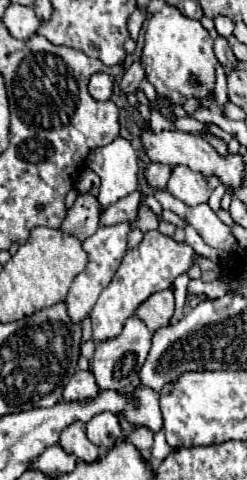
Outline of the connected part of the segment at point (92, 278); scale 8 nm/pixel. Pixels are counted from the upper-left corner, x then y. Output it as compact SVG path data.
M116 224L116 226L100 226L96 230L94 236L90 236L88 240L82 242L86 254L88 254L88 264L86 268L74 278L70 292L68 292L68 312L72 316L74 322L82 322L82 318L92 310L96 298L100 296L100 292L110 284L116 268L122 262L122 256L126 252L126 236L130 232L130 224Z

